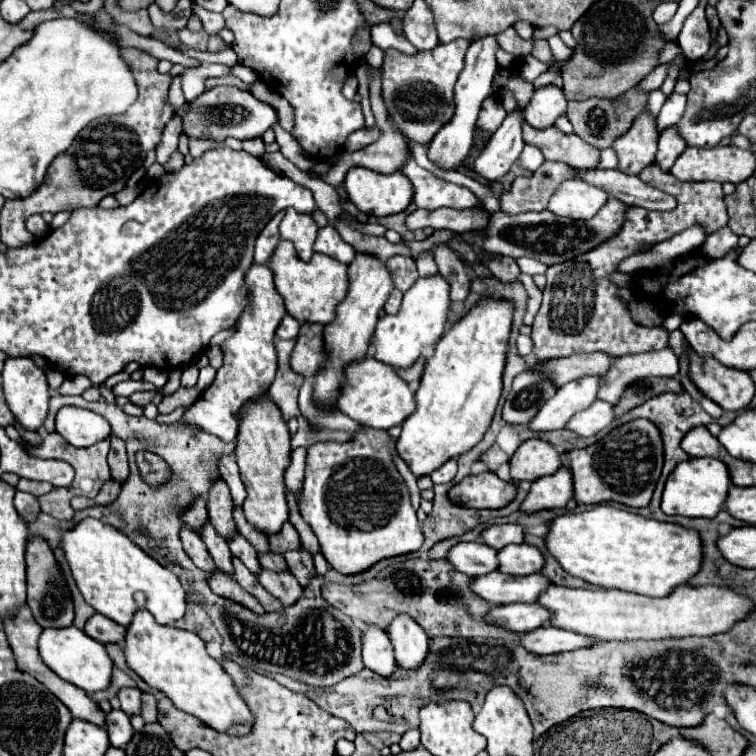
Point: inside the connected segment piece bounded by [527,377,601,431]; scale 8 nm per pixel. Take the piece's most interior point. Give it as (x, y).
(555, 413)

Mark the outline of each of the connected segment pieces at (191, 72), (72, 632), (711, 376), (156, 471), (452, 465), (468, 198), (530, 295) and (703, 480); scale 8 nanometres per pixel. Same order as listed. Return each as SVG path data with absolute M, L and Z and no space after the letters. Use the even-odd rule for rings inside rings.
M203 63L199 69L185 69L181 73L181 89L183 89L183 95L187 101L199 97L203 93L203 87L205 87L205 81L209 77L221 77L221 75L227 75L231 73L229 67L225 65L211 65L211 63Z
M75 625L65 627L65 629L43 629L43 633L39 637L39 655L41 655L43 663L53 673L57 673L63 681L73 683L87 693L103 691L103 689L107 689L107 685L111 681L113 663L105 651L105 645L91 639L85 631L77 629Z
M689 353L687 375L691 383L723 411L741 411L755 395L755 385L747 371L725 367L711 355L701 357Z
M139 451L137 455L137 465L139 465L139 471L143 475L143 479L147 479L147 483L165 483L171 473L169 473L169 467L165 465L165 461L155 455L155 453L149 453L149 451Z
M449 459L443 467L439 467L439 471L431 473L431 479L433 479L433 483L451 483L455 473L457 473L457 461Z
M409 159L401 173L407 175L409 181L415 185L415 205L421 209L427 211L435 211L441 207L451 207L459 211L481 209L481 203L467 187L453 185L435 177L431 171L419 167L415 159Z
M521 273L521 275L519 275L519 281L521 281L523 287L527 289L527 311L525 311L523 323L525 323L525 325L531 325L533 319L535 319L535 315L537 315L537 311L539 311L539 305L541 305L543 294L542 291L537 289L537 285L533 283L533 279L531 279L529 275Z
M701 457L701 459L687 459L679 463L675 471L667 477L661 509L665 515L681 515L681 517L715 517L727 497L731 487L731 479L727 479L727 467L719 463L719 459Z

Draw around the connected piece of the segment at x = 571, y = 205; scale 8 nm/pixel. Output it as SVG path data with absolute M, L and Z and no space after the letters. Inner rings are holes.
M569 179L561 183L551 195L547 211L569 219L591 219L605 203L607 193L585 183L583 179Z

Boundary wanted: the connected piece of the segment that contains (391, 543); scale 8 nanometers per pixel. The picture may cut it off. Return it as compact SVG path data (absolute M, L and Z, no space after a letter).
M369 427L357 433L355 441L351 443L325 441L315 443L307 449L305 483L301 491L301 515L317 535L321 553L327 563L343 575L363 573L381 559L407 555L419 551L419 547L423 545L421 525L417 521L415 509L411 507L407 485L393 465L393 455L397 455L395 439L391 439L387 431L375 431Z

